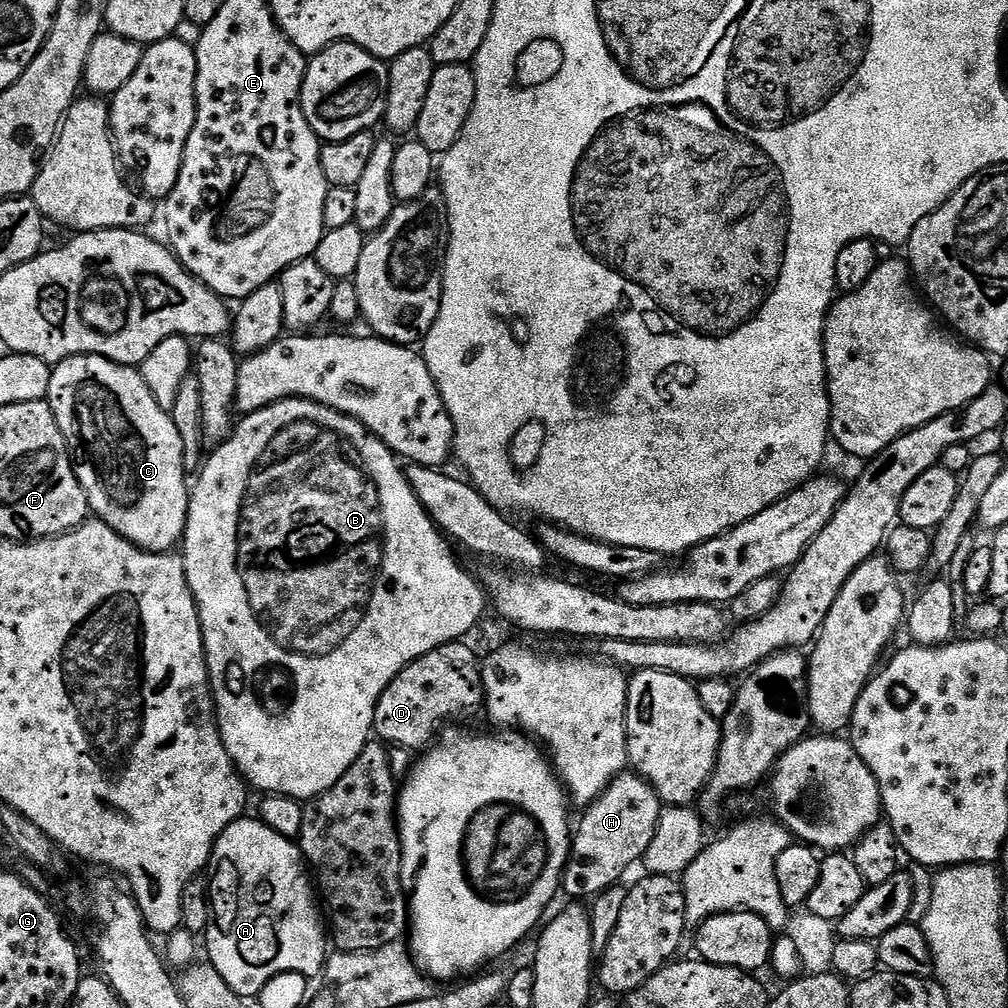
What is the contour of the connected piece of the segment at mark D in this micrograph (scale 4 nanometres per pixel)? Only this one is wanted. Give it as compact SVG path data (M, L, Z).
M468 642L443 644L430 650L422 658L410 662L410 666L401 670L394 682L390 682L386 690L382 690L382 698L378 698L378 706L374 710L373 733L388 746L397 744L400 748L427 749L441 735L445 727L443 724L448 719L464 720L467 716L474 715L479 708L481 711L485 707L484 684L480 680L481 667L481 661L478 656L476 660L476 652Z

